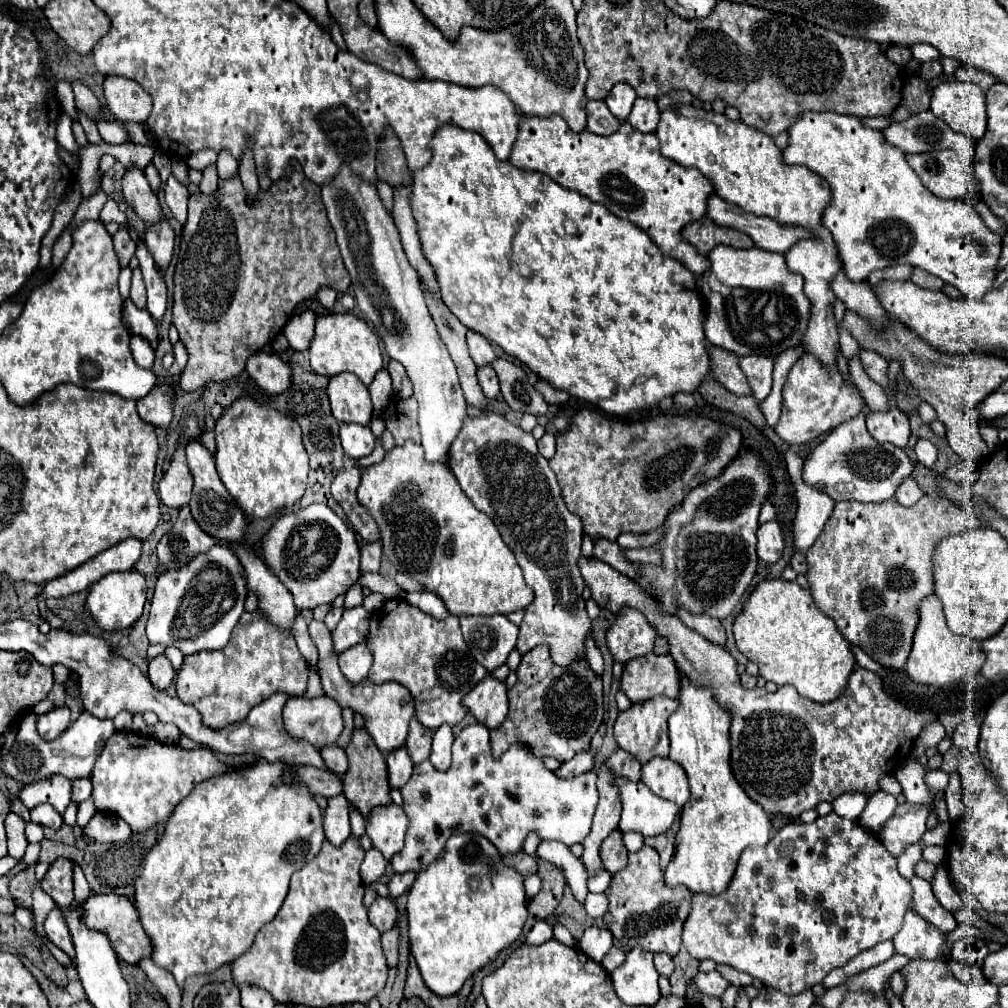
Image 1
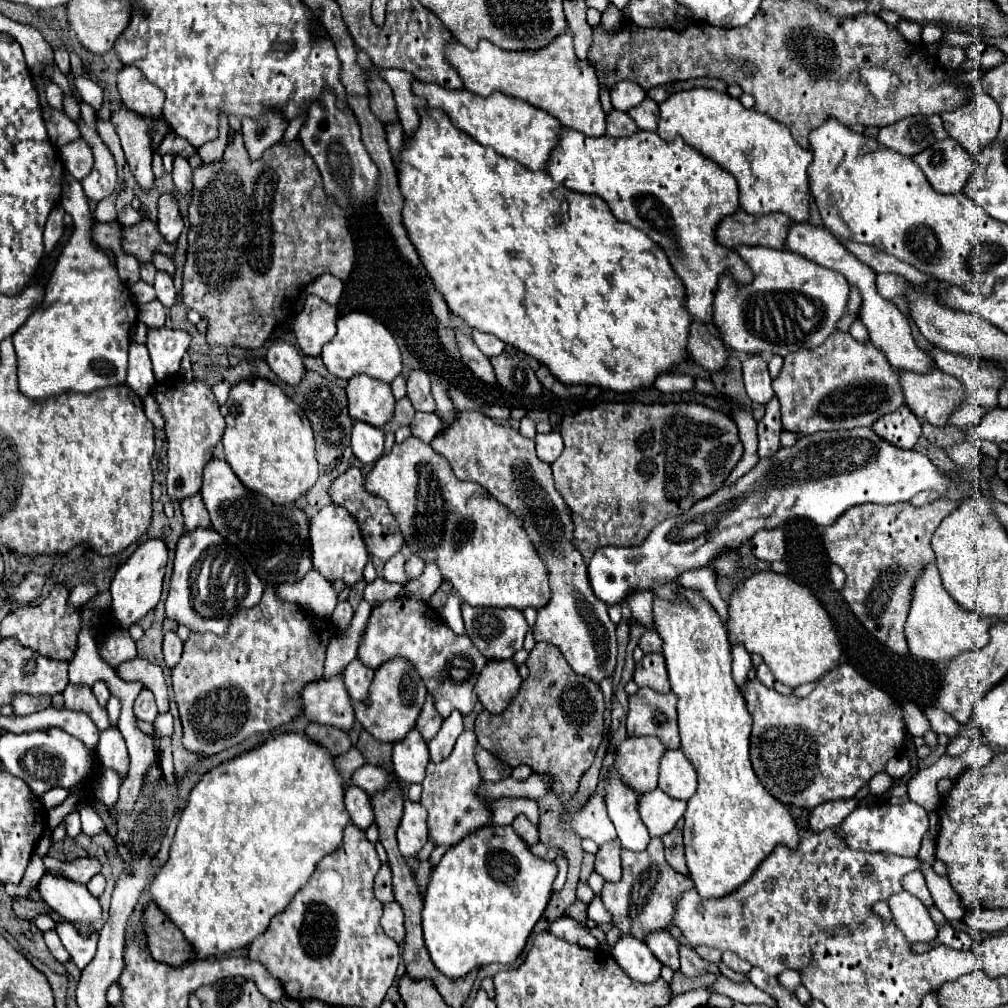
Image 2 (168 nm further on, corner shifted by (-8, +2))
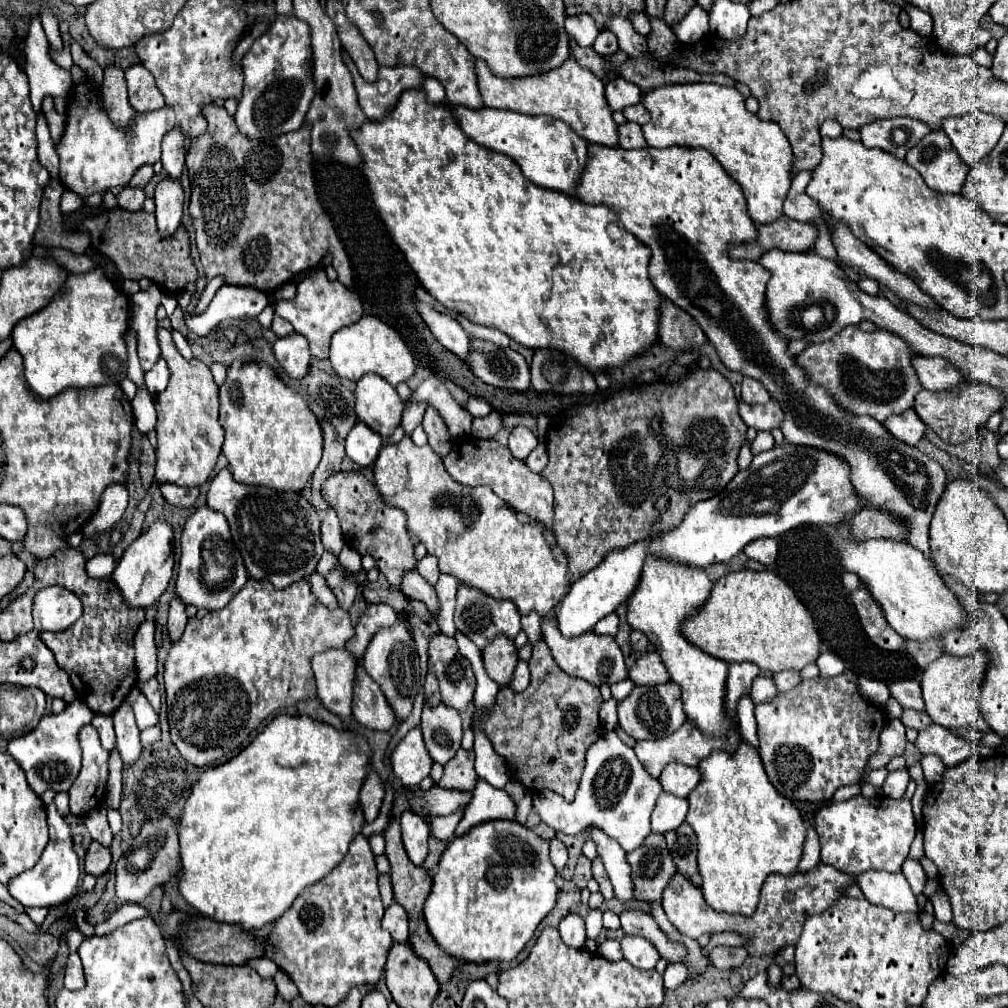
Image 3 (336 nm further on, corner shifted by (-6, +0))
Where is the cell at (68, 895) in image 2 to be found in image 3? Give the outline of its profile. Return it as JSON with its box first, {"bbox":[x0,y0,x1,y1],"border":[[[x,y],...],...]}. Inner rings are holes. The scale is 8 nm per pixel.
{"bbox":[6,804,80,906],"border":[[[48,804],[46,806],[48,812],[48,828],[50,828],[50,842],[40,858],[40,862],[32,868],[22,872],[20,876],[12,878],[6,888],[10,892],[10,896],[14,900],[18,900],[22,906],[60,906],[66,900],[70,900],[72,896],[76,896],[78,892],[78,874],[80,874],[80,864],[78,864],[78,856],[74,852],[72,846],[72,832],[70,832],[70,824],[66,822],[66,818],[58,812],[56,804]]]}

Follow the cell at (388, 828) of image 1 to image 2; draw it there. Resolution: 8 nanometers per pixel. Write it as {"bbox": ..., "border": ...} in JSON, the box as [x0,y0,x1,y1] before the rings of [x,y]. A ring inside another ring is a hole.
{"bbox":[398,802,428,858],"border":[[[404,802],[404,816],[398,824],[398,844],[400,852],[406,858],[416,856],[416,852],[428,842],[426,830],[426,812],[418,802]]]}

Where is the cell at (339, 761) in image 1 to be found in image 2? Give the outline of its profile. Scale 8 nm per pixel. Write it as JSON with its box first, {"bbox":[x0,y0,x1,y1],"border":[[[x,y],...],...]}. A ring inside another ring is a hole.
{"bbox":[304,722,352,758],"border":[[[310,722],[310,724],[306,726],[304,734],[306,734],[312,742],[316,742],[318,746],[326,748],[326,750],[330,752],[330,756],[334,756],[334,758],[346,754],[346,752],[350,750],[350,746],[352,746],[348,734],[346,734],[346,732],[340,732],[340,730],[336,730],[336,728],[320,728],[320,726],[316,726],[316,724]]]}

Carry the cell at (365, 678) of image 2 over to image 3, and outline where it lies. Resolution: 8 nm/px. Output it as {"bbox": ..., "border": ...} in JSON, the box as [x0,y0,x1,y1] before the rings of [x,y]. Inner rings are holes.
{"bbox":[354,666,400,732],"border":[[[358,666],[358,682],[354,688],[354,718],[366,728],[388,732],[396,728],[400,722],[396,712],[384,698],[380,686],[366,674],[362,666]]]}

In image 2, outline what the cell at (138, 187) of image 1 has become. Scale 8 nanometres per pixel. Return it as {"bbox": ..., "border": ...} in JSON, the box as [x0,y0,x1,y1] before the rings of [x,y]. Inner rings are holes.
{"bbox":[112,106,156,190],"border":[[[122,106],[112,114],[112,124],[116,126],[130,172],[134,174],[136,182],[142,190],[152,190],[156,180],[152,172],[152,142],[142,116],[138,118],[136,112],[128,112],[128,108]]]}

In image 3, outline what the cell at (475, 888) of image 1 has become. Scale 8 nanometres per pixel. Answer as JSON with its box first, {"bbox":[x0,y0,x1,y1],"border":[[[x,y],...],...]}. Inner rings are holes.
{"bbox":[424,820,556,960],"border":[[[488,820],[450,840],[434,872],[434,884],[424,906],[424,916],[430,934],[440,948],[458,960],[514,960],[534,936],[538,924],[554,908],[556,900],[556,868],[550,860],[548,842],[516,820]]]}

